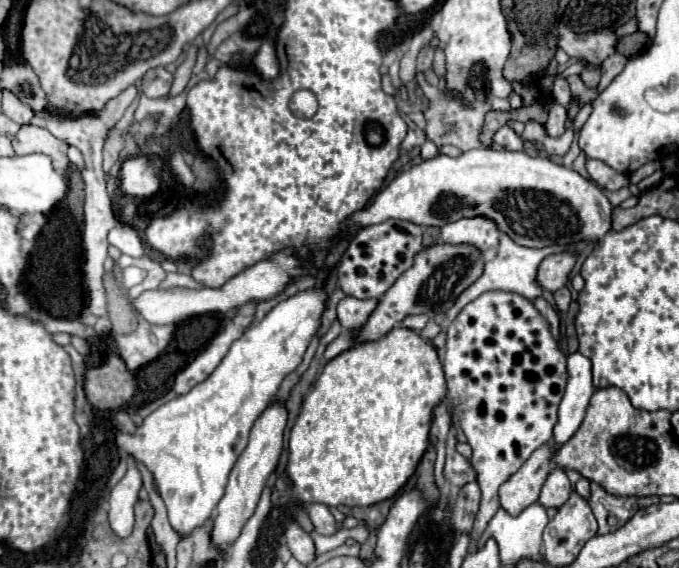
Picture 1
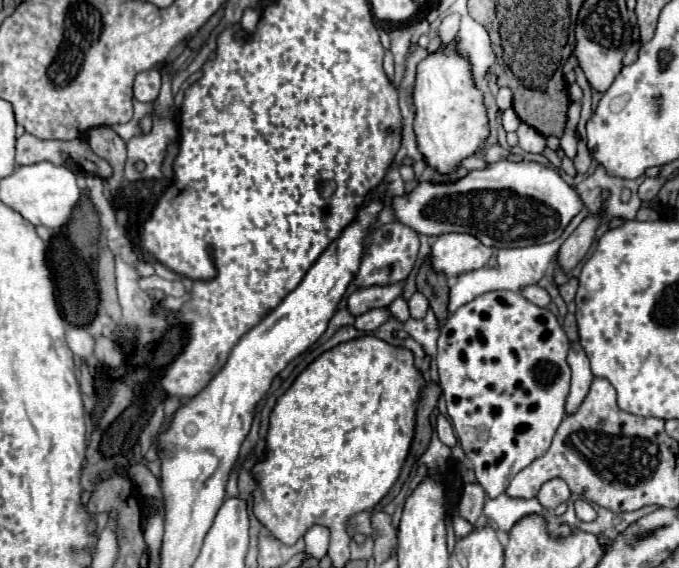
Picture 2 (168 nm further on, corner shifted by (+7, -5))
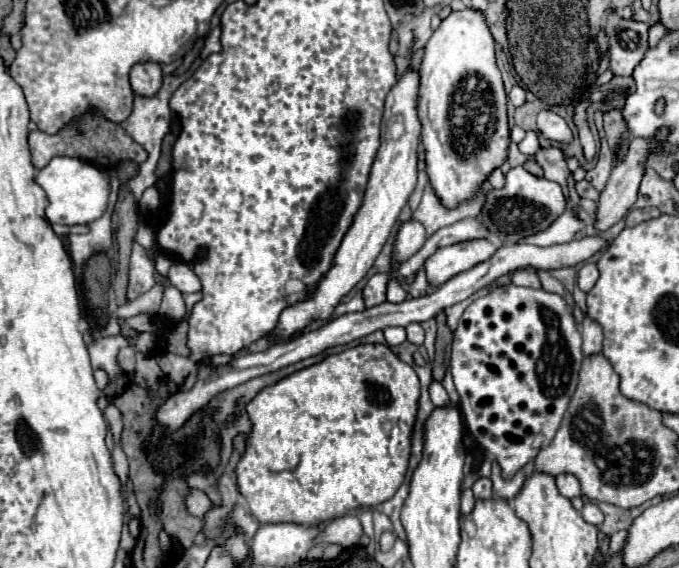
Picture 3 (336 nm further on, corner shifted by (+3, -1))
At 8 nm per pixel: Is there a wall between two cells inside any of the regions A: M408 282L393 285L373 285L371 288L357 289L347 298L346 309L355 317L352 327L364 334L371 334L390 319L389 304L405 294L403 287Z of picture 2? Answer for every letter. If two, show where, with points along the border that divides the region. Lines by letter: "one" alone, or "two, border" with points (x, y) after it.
A: two, border (387, 307), (369, 309), (355, 318)

